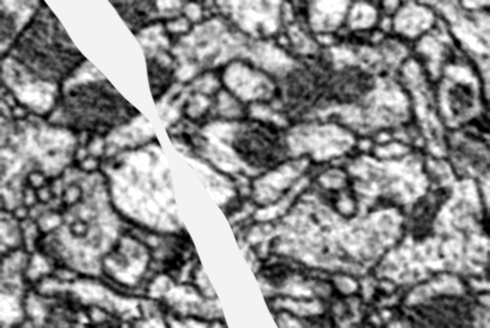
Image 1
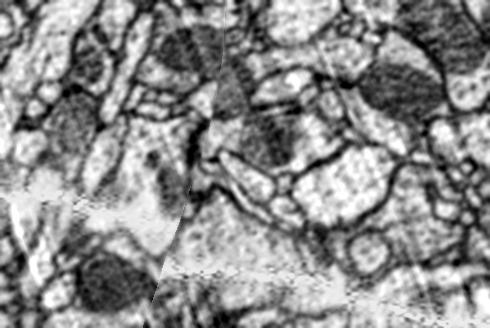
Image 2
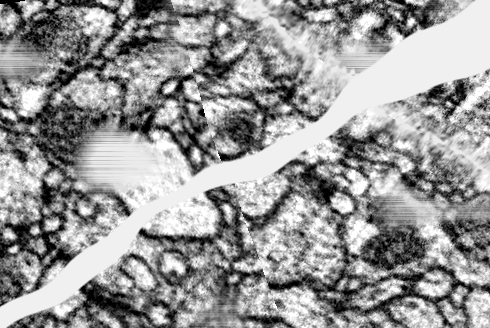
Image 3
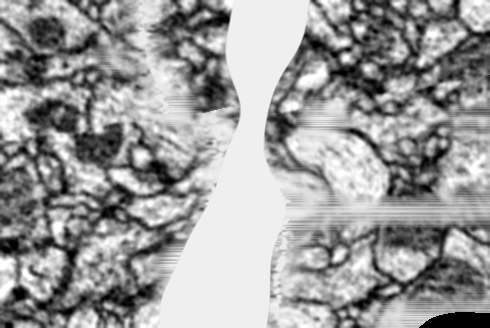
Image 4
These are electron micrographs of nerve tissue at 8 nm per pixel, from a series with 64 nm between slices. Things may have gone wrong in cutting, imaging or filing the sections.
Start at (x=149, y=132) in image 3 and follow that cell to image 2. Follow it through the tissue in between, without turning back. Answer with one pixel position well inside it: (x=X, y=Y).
(x=335, y=195)

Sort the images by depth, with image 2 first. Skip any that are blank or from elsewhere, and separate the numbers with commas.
2, 1, 4, 3

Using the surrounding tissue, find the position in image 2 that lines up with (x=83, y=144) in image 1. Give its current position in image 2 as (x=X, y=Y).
(x=425, y=138)

